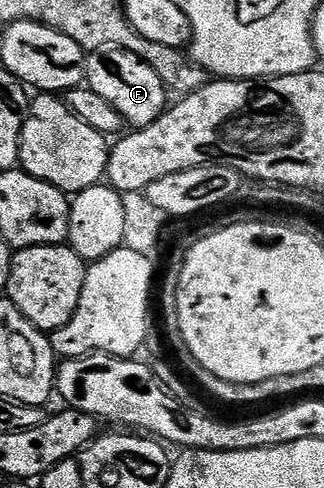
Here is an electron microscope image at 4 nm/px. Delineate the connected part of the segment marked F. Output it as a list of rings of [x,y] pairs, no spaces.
[[[108,48],[88,53],[86,85],[97,92],[97,96],[109,100],[109,104],[121,112],[124,123],[131,128],[153,124],[169,106],[169,91],[161,76],[157,76],[145,60],[133,56],[133,52],[128,50]]]

